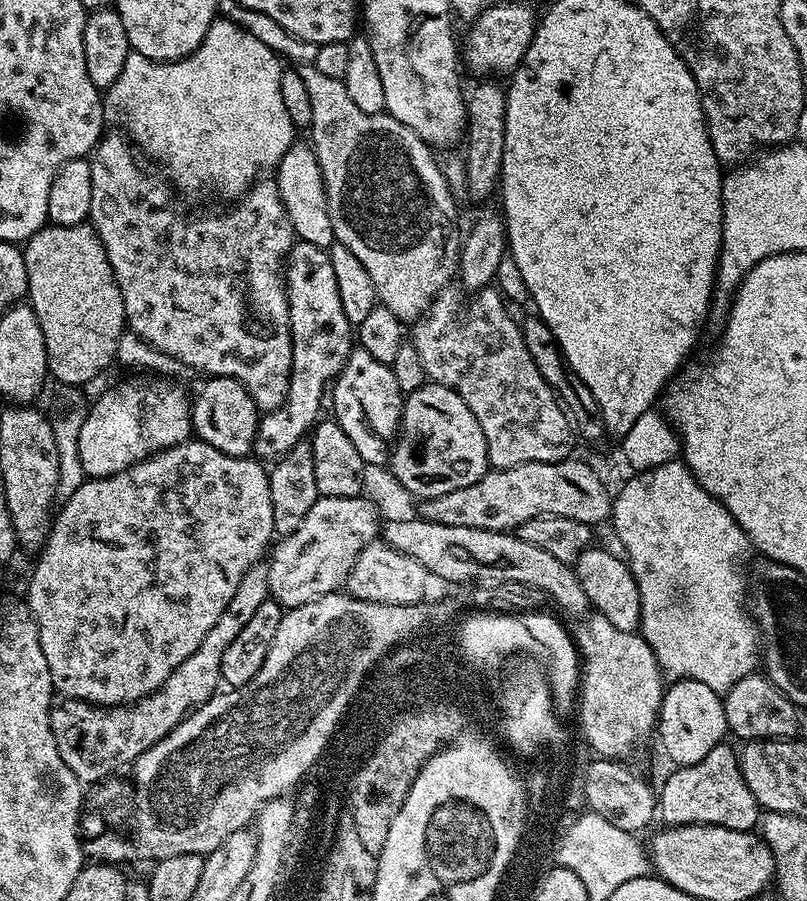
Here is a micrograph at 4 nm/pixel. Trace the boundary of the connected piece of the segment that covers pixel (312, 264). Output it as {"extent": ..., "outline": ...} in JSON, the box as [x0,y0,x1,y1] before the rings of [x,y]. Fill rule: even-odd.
{"extent":[252,239,354,462],"outline":[[[297,239],[288,251],[287,260],[284,261],[284,289],[288,292],[288,313],[292,331],[292,373],[288,379],[288,393],[284,404],[272,412],[263,413],[260,418],[252,452],[264,462],[272,462],[285,456],[311,433],[322,416],[320,403],[323,400],[325,403],[330,385],[346,366],[346,358],[354,347],[354,325],[342,311],[342,298],[338,298],[338,281],[334,278],[334,262],[325,249]]]}

